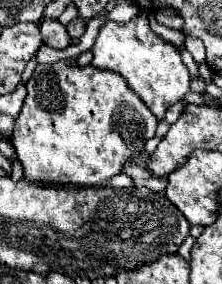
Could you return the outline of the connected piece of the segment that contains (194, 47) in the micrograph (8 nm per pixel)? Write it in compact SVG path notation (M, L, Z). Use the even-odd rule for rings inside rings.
M185 35L185 41L183 41L185 49L193 55L193 59L199 63L199 61L205 61L205 47L203 47L203 41L201 39L195 39L191 35Z

